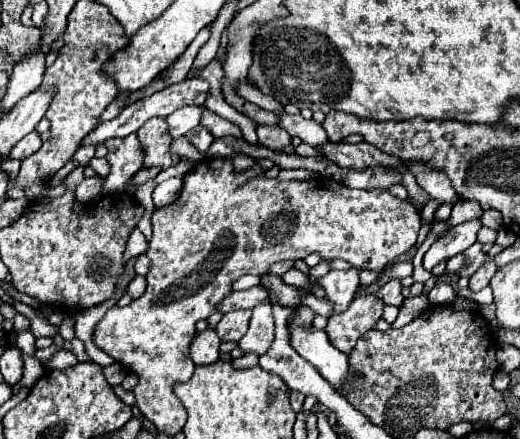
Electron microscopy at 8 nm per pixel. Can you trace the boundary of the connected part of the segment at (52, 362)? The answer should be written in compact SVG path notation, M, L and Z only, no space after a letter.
M58 351L58 353L54 353L46 363L44 363L44 369L48 369L48 371L52 371L52 369L66 369L66 367L74 367L78 363L78 359L74 357L74 353L70 353L70 351Z

